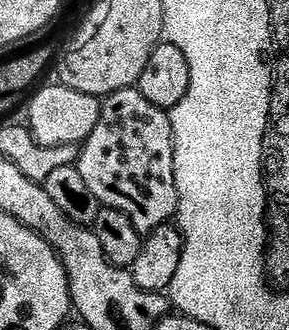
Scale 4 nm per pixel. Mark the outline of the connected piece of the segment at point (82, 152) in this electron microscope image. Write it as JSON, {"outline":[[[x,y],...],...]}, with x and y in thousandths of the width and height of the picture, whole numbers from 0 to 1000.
{"outline":[[[478,261],[419,270],[367,291],[349,309],[349,355],[336,391],[273,445],[266,503],[308,585],[346,621],[405,633],[460,670],[460,694],[488,715],[526,712],[547,688],[574,688],[609,661],[619,633],[606,558],[606,418],[592,388],[592,352],[543,318],[519,312]]]}

